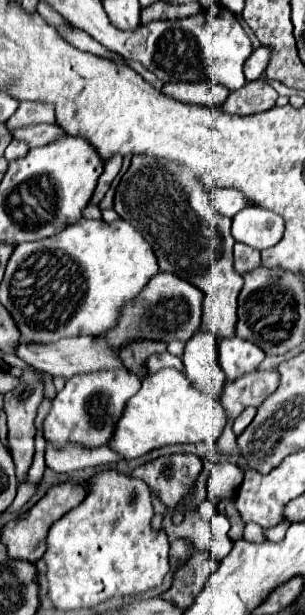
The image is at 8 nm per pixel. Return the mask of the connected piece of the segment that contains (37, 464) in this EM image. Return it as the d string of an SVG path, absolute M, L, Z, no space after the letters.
M37 430L35 435L35 454L32 465L28 471L27 483L38 483L46 469L44 451L46 449L46 440L43 436L43 430Z

